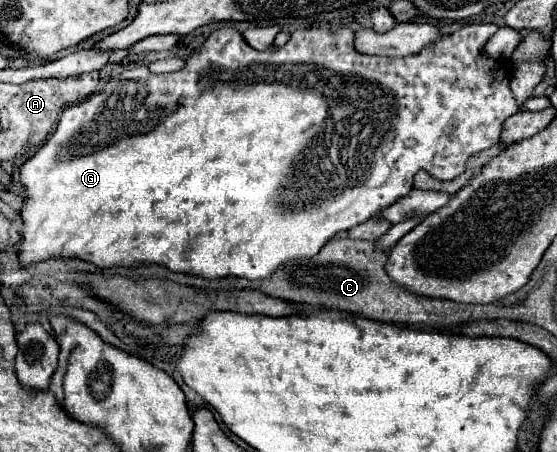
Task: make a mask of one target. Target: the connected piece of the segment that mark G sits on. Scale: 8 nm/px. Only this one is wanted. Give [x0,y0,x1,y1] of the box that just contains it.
[18,24,518,280]

